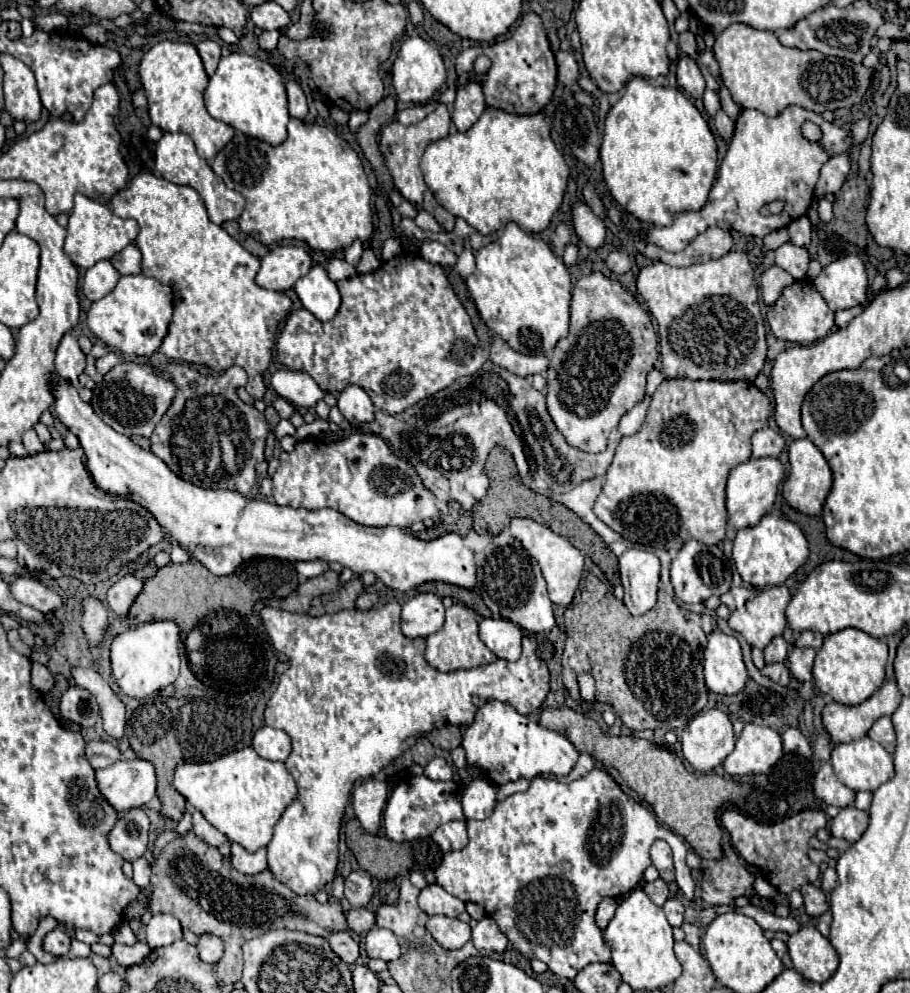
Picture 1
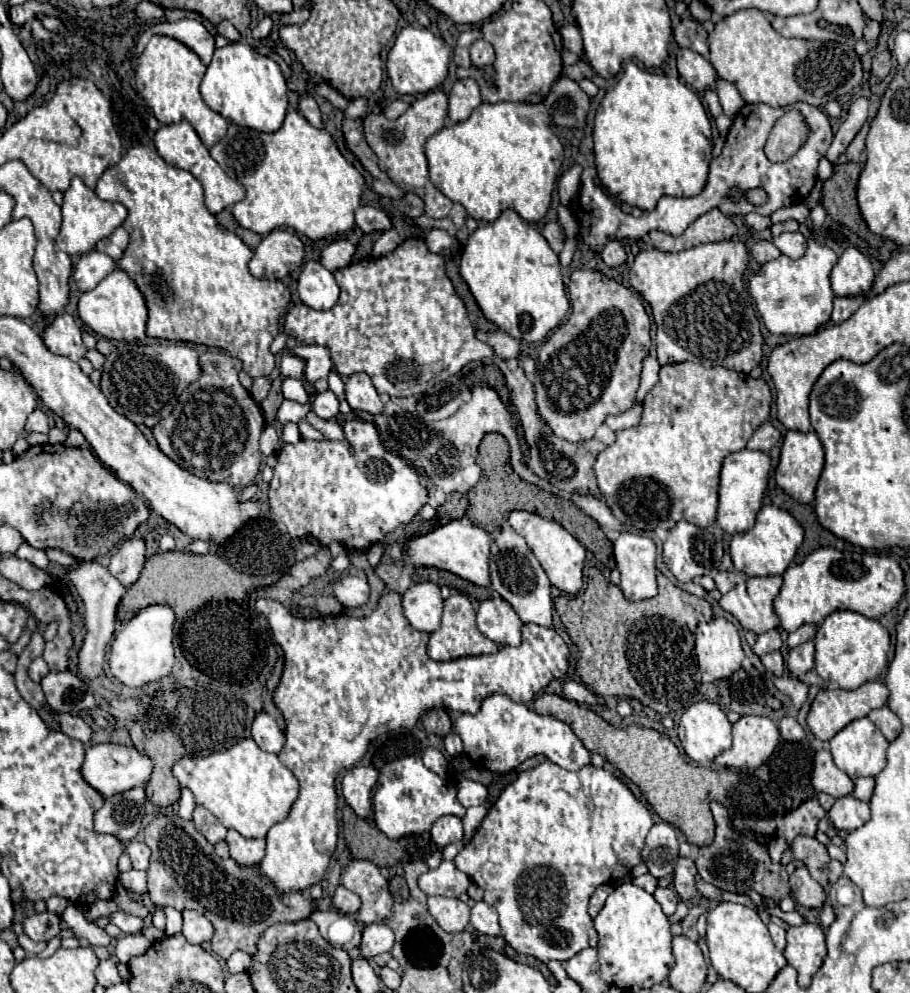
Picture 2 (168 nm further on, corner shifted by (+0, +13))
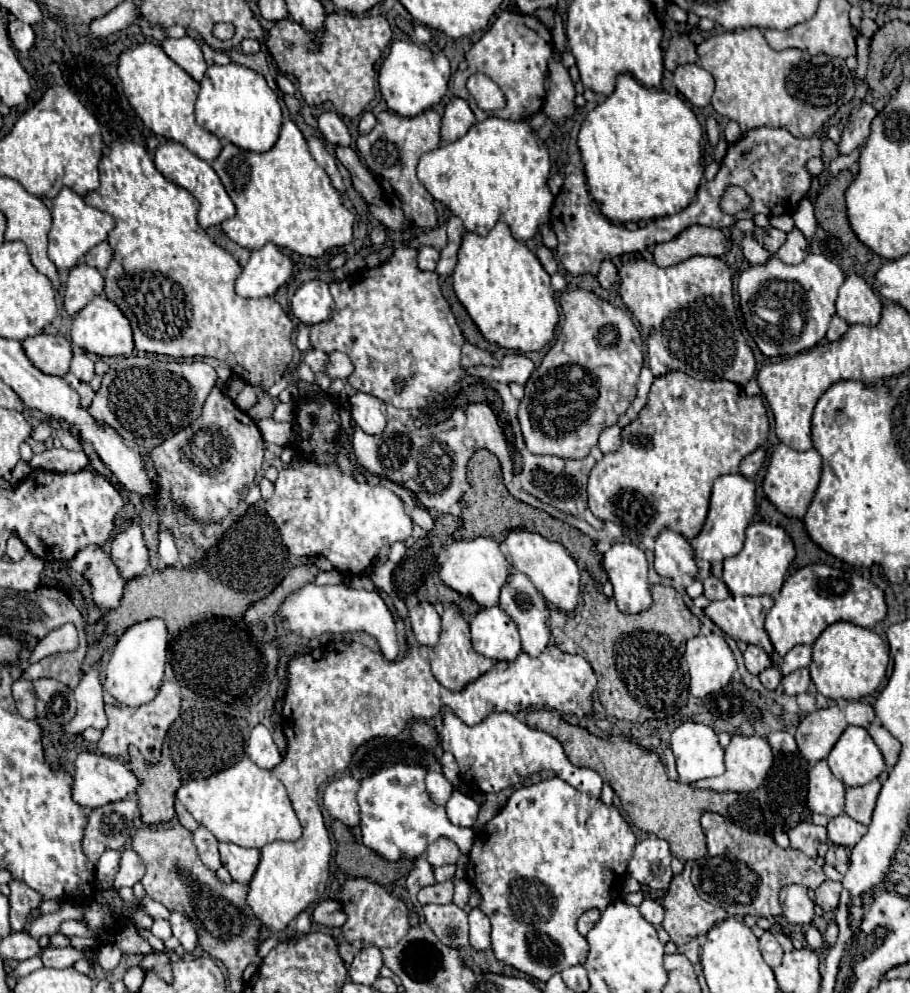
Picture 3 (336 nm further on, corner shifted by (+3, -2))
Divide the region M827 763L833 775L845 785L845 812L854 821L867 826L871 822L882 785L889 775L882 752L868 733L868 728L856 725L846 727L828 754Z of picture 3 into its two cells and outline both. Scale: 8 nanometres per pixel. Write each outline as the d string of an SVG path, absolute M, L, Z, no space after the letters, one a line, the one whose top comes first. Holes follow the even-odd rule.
M850 725L827 757L833 775L845 787L859 787L882 774L886 763L868 728Z
M884 768L874 781L859 787L845 787L845 812L854 821L867 826L872 819L884 781L889 775L889 768Z

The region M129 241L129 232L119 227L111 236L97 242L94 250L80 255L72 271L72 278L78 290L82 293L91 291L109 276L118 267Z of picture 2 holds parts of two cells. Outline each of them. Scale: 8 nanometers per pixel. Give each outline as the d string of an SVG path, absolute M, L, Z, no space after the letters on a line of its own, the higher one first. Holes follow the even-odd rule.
M119 227L111 236L97 242L94 249L108 254L115 263L118 263L125 253L127 246L129 246L129 241L129 232L125 228Z
M94 249L80 255L72 271L72 278L78 290L85 293L95 289L117 267L118 263L108 254Z

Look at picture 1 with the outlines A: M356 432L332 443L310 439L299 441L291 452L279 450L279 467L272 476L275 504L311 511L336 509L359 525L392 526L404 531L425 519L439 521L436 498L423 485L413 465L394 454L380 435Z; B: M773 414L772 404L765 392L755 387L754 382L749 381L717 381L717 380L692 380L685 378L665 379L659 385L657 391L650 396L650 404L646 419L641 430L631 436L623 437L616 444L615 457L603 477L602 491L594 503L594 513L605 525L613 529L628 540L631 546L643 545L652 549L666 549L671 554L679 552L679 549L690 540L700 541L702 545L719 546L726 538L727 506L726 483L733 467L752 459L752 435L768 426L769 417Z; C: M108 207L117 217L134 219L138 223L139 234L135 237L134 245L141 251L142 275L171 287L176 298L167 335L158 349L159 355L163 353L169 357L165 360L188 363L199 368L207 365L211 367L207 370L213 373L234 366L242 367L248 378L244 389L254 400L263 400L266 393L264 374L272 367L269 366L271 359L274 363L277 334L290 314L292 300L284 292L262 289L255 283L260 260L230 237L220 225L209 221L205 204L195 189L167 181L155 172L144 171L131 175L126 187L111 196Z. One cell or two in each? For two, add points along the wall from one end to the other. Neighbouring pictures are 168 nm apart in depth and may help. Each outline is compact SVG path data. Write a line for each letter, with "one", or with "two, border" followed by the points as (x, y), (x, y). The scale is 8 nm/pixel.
A: one
B: one
C: one

